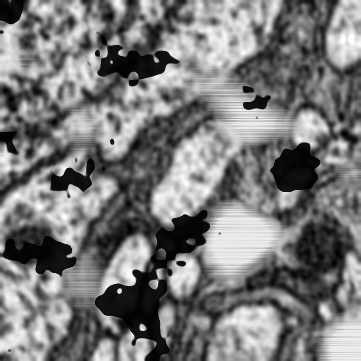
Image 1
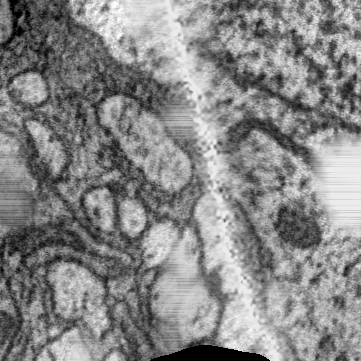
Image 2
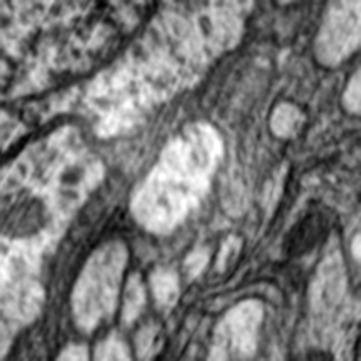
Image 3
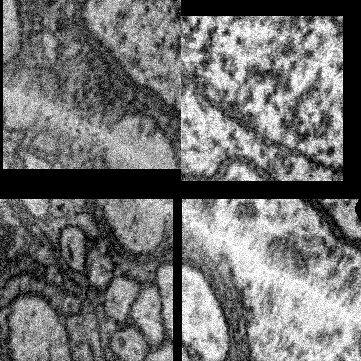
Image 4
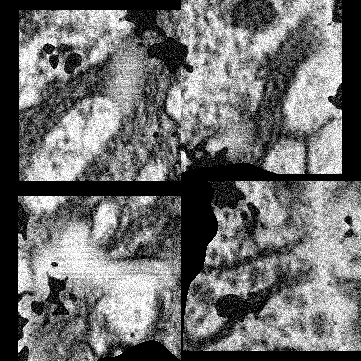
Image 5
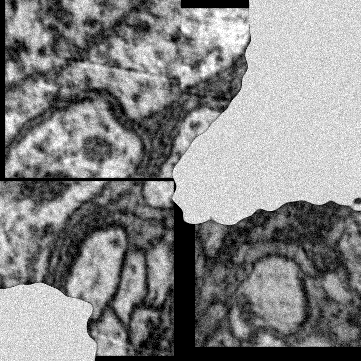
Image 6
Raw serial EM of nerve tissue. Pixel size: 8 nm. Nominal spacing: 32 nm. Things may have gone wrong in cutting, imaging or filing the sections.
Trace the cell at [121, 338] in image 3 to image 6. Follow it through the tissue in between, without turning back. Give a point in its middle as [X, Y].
[110, 336]

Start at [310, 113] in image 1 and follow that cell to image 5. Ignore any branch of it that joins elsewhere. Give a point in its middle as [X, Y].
[180, 102]

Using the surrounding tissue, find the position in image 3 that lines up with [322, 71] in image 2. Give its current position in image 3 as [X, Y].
[10, 63]

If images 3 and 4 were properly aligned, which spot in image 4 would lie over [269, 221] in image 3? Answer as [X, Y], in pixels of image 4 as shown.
[34, 213]

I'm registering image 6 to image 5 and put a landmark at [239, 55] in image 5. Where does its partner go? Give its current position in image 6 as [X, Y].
[22, 226]

